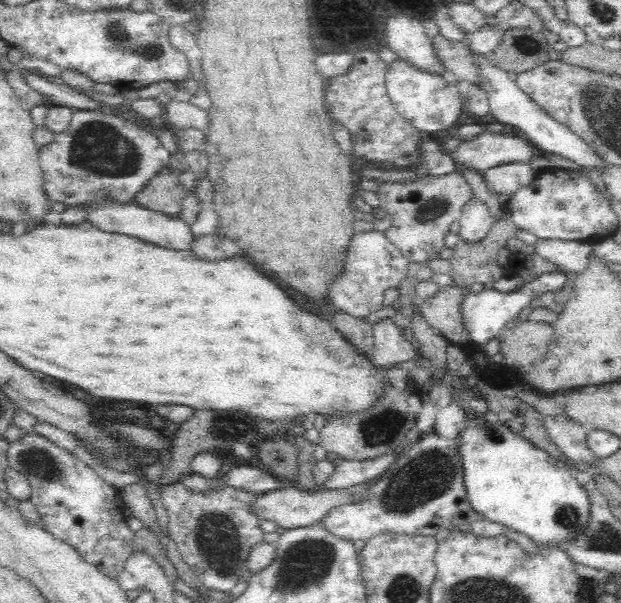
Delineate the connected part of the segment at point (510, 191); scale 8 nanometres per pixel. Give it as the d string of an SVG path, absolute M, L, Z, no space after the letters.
M510 162L507 165L492 167L482 173L490 192L498 196L512 196L535 178L529 164Z

